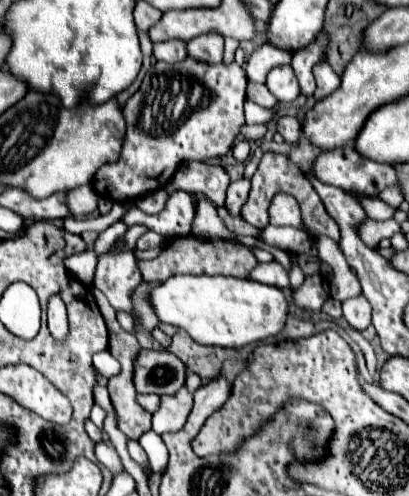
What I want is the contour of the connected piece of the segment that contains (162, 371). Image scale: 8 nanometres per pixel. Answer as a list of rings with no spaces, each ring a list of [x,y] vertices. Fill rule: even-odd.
[[[142,349],[134,363],[134,385],[138,393],[174,395],[186,381],[184,363],[170,351]]]

